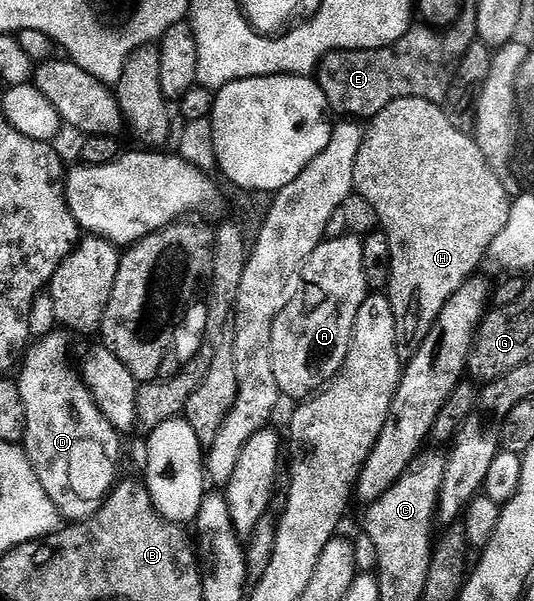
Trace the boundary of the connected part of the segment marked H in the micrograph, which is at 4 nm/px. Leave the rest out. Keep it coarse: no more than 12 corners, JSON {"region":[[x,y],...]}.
{"region":[[441,103],[369,121],[354,191],[399,345],[491,255],[512,197]]}

